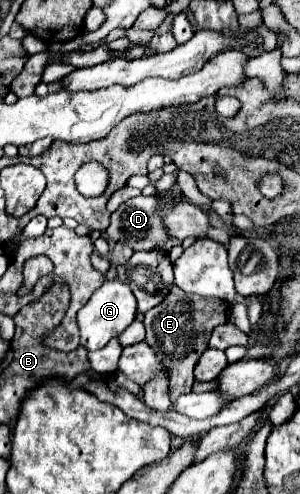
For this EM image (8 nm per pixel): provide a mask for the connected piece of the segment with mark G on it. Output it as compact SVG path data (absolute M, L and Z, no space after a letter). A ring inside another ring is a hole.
M107 279L93 293L89 303L83 305L77 313L81 345L87 351L97 351L97 349L105 347L109 339L117 337L119 333L123 333L123 329L127 329L127 325L131 325L131 321L135 319L135 313L137 313L137 305L135 305L135 295L131 293L131 289L127 289L127 285L123 285L123 281L119 281L119 279Z

